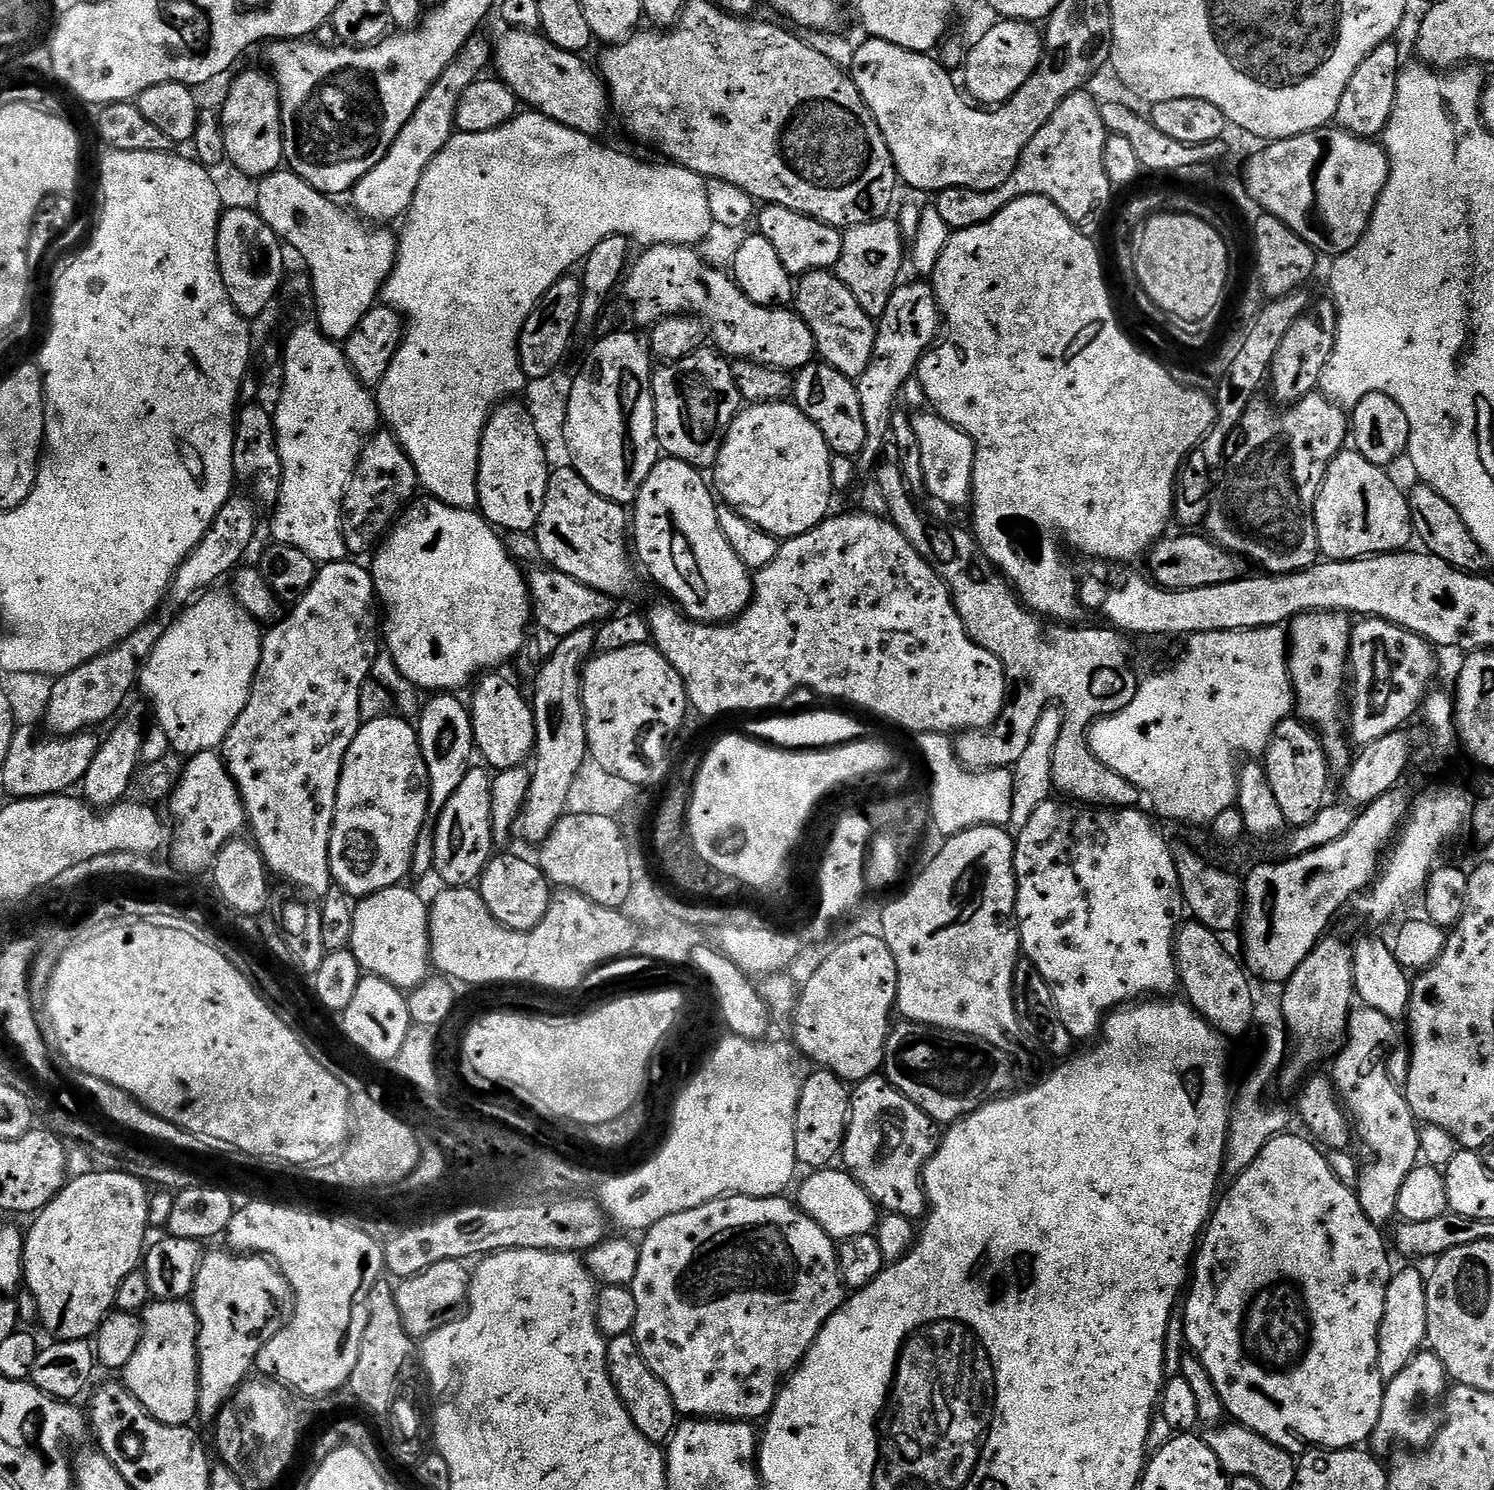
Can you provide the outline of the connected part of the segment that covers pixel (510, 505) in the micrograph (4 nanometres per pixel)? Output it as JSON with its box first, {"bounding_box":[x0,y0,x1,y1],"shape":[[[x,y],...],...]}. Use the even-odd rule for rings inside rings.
{"bounding_box":[478,402,549,533],"shape":[[[520,402],[499,405],[488,418],[488,425],[484,427],[484,441],[480,444],[478,508],[484,519],[505,533],[531,533],[546,502],[549,475],[546,450],[539,441],[527,407]]]}

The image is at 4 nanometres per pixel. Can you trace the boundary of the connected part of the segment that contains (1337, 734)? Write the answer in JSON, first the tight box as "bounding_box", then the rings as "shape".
{"bounding_box":[1288,612,1354,774],"shape":[[[1303,612],[1290,624],[1288,673],[1292,679],[1294,712],[1320,737],[1328,767],[1343,774],[1352,764],[1354,755],[1346,731],[1346,677],[1348,651],[1352,641],[1353,621],[1343,612]]]}

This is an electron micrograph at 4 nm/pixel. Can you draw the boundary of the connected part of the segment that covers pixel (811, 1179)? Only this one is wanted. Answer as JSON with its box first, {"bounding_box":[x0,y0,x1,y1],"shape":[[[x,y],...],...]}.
{"bounding_box":[794,1166,878,1242],"shape":[[[836,1166],[821,1168],[801,1179],[800,1193],[794,1196],[795,1203],[826,1234],[837,1242],[858,1238],[862,1234],[873,1234],[878,1223],[878,1206],[866,1194],[866,1190],[852,1177],[852,1173]]]}

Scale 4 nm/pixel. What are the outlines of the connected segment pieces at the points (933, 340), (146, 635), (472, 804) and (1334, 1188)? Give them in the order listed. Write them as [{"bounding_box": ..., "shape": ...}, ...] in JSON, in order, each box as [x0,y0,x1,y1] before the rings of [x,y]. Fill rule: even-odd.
[{"bounding_box":[855,282,942,469],"shape":[[[901,282],[896,285],[890,302],[886,302],[886,310],[876,324],[876,341],[870,366],[855,381],[858,402],[862,402],[862,418],[866,421],[866,446],[858,457],[861,469],[871,469],[881,459],[880,451],[892,431],[892,414],[897,407],[898,397],[903,393],[904,383],[915,377],[920,359],[937,343],[942,332],[942,313],[931,283],[916,283],[920,284]]]},{"bounding_box":[42,618,165,738],"shape":[[[153,618],[134,634],[130,634],[117,648],[104,652],[96,660],[86,662],[53,683],[52,697],[42,719],[48,723],[47,731],[56,738],[76,736],[79,732],[95,729],[95,724],[104,724],[124,704],[124,699],[137,687],[140,670],[150,658],[154,646],[162,638],[165,621]]]},{"bounding_box":[434,766,494,888],"shape":[[[472,766],[455,790],[438,818],[434,838],[435,870],[445,880],[447,887],[466,888],[475,885],[494,855],[492,838],[492,777],[484,766]]]},{"bounding_box":[1182,1134,1394,1454],"shape":[[[1285,1134],[1276,1136],[1262,1150],[1262,1154],[1258,1154],[1258,1158],[1254,1158],[1254,1166],[1250,1166],[1250,1170],[1246,1170],[1242,1175],[1235,1177],[1231,1181],[1232,1184],[1228,1188],[1228,1193],[1219,1197],[1218,1203],[1215,1205],[1211,1220],[1208,1221],[1208,1227],[1203,1233],[1202,1239],[1198,1245],[1198,1251],[1194,1257],[1194,1271],[1190,1276],[1190,1287],[1186,1292],[1186,1299],[1182,1304],[1182,1312],[1184,1308],[1184,1336],[1188,1339],[1191,1355],[1196,1356],[1202,1362],[1202,1366],[1206,1366],[1206,1374],[1210,1374],[1210,1382],[1214,1382],[1214,1390],[1218,1390],[1218,1394],[1224,1403],[1224,1411],[1237,1424],[1243,1424],[1245,1428],[1254,1430],[1262,1438],[1266,1438],[1270,1442],[1274,1442],[1278,1447],[1286,1449],[1287,1452],[1300,1454],[1309,1446],[1316,1450],[1335,1450],[1338,1448],[1355,1448],[1364,1446],[1371,1441],[1374,1430],[1378,1426],[1378,1418],[1382,1414],[1382,1398],[1386,1382],[1382,1378],[1382,1374],[1378,1374],[1378,1330],[1382,1326],[1382,1314],[1386,1310],[1386,1290],[1388,1283],[1394,1275],[1394,1267],[1388,1261],[1388,1248],[1384,1245],[1384,1236],[1379,1227],[1370,1222],[1370,1218],[1366,1218],[1366,1214],[1362,1210],[1362,1206],[1358,1202],[1355,1191],[1347,1188],[1338,1180],[1334,1170],[1331,1169],[1327,1155],[1311,1139],[1303,1140],[1300,1136],[1292,1136],[1293,1134]]]}]

